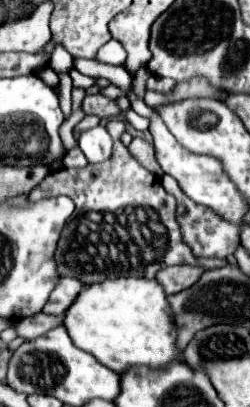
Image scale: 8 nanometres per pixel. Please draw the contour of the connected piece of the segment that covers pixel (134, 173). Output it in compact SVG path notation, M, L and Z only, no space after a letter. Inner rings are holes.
M110 119L106 123L112 139L114 139L114 153L108 161L98 165L86 165L84 169L60 169L52 171L32 193L30 201L40 201L56 195L68 195L76 203L76 211L72 213L64 235L58 241L56 249L56 263L62 277L76 277L82 283L100 283L104 279L118 279L118 277L144 277L154 279L154 275L168 267L168 265L200 265L206 270L220 268L228 264L226 259L195 258L188 245L182 241L180 225L176 221L176 199L168 195L156 175L144 169L124 147L120 135L126 131L126 123L122 119Z

